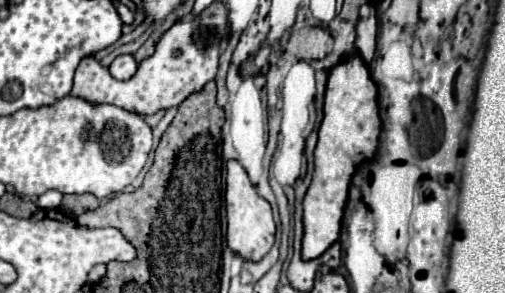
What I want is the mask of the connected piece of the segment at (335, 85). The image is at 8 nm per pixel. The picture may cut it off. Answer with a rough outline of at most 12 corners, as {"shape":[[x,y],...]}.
{"shape":[[354,55],[330,71],[302,259],[338,241],[350,179],[374,157],[376,85]]}

